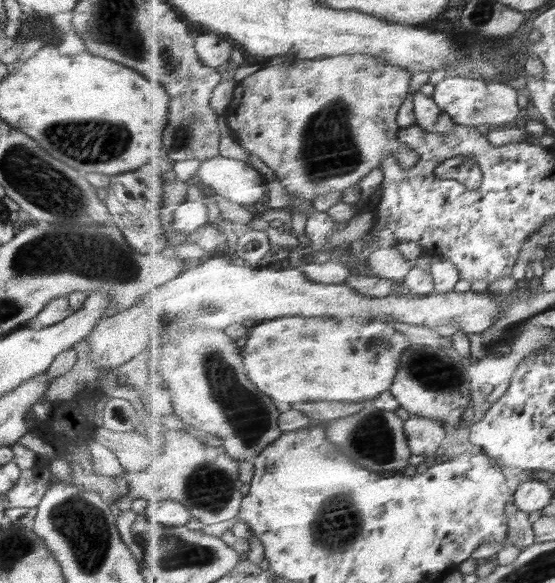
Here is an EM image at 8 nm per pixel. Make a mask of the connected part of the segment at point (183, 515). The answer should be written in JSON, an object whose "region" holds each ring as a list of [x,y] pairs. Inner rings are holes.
{"region":[[[166,500],[163,502],[153,502],[147,506],[143,516],[146,521],[152,523],[163,523],[169,527],[182,527],[195,525],[192,512],[184,503],[176,500]]]}

